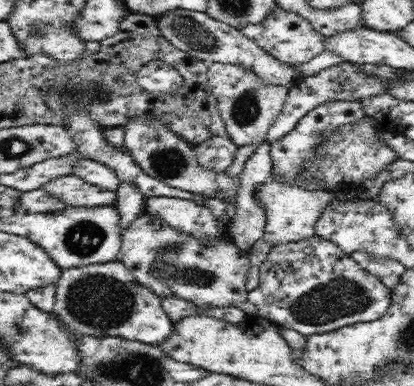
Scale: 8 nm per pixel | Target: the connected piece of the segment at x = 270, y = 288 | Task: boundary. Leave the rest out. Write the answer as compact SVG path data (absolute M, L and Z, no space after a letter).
M317 234L309 239L305 239L305 241L287 243L287 245L277 245L277 247L271 248L266 260L261 263L258 270L258 282L247 294L247 299L256 307L256 313L261 317L276 321L281 326L285 327L285 329L297 331L297 333L302 333L304 336L323 335L323 333L327 333L327 331L335 331L336 329L341 329L341 327L379 319L385 311L387 311L390 304L390 289L380 278L371 275L366 269L361 268L346 251L343 251L343 249L337 245L337 243Z

